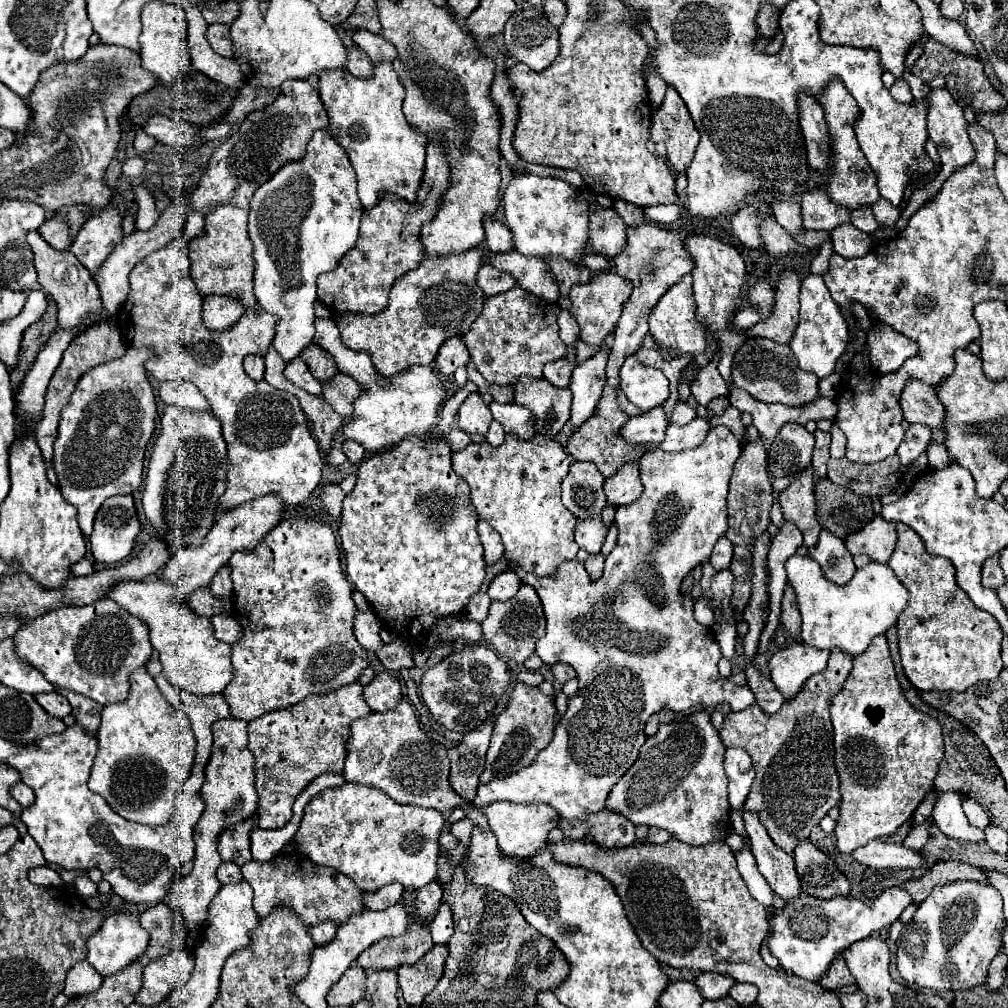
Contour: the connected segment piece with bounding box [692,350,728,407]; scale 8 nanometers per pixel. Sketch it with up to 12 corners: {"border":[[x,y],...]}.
{"border":[[714,359],[700,369],[692,383],[692,395],[700,405],[728,395]]}

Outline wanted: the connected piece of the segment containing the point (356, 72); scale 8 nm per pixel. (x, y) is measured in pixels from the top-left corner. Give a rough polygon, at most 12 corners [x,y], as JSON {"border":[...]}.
{"border":[[358,47],[348,49],[348,71],[360,79],[372,75],[370,57]]}

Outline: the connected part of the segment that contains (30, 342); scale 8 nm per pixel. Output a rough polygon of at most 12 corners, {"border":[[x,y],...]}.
{"border":[[56,303],[28,327],[18,367],[10,373],[16,391],[38,351],[56,331]]}

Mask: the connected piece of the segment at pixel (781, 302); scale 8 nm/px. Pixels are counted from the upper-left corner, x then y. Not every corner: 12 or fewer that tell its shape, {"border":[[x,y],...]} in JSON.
{"border":[[784,271],[766,321],[744,334],[788,343],[798,325],[798,275]]}

